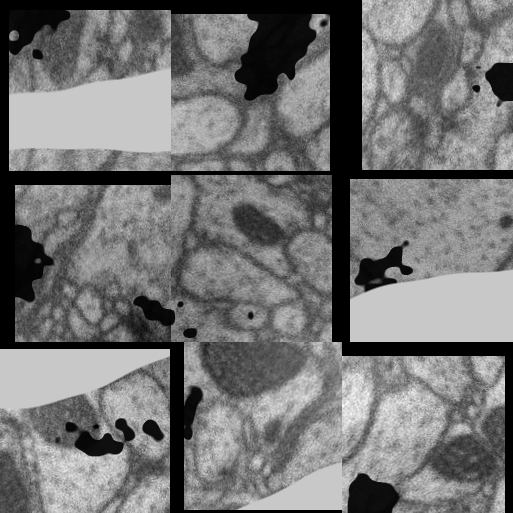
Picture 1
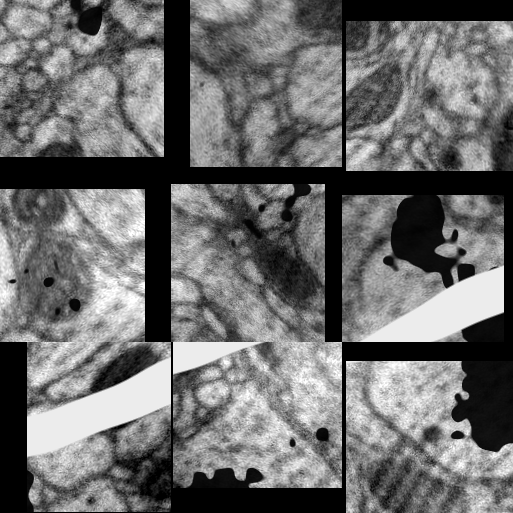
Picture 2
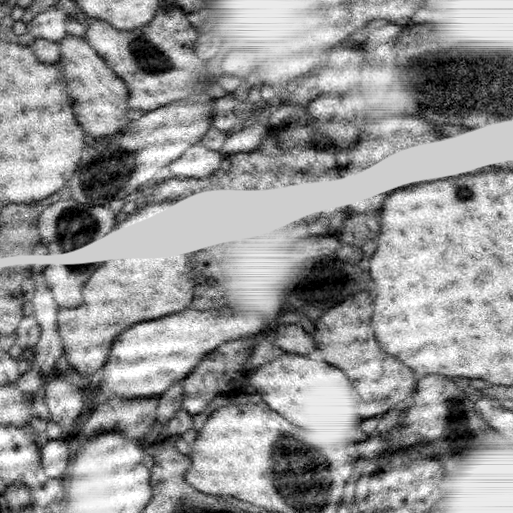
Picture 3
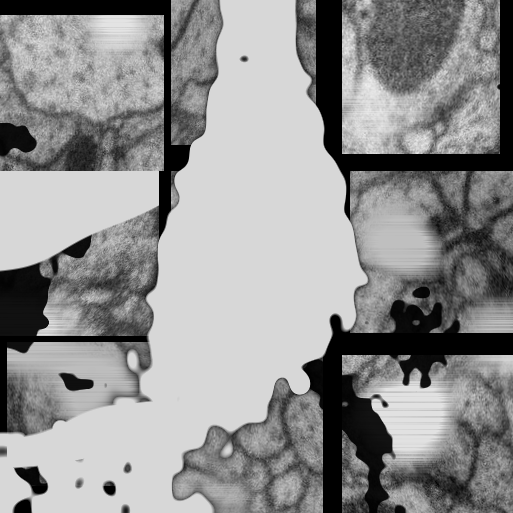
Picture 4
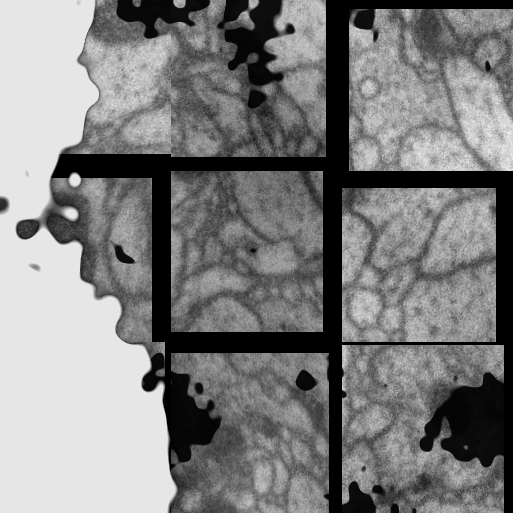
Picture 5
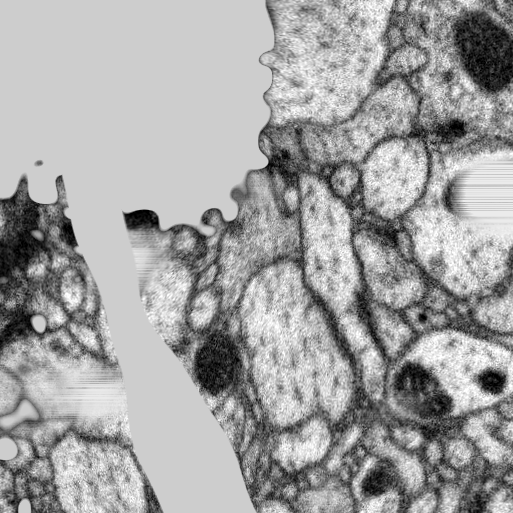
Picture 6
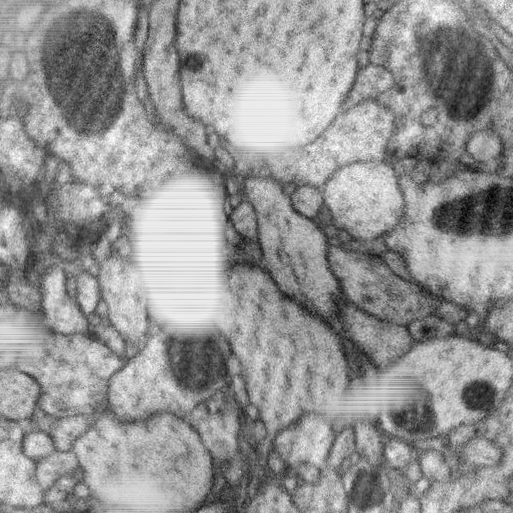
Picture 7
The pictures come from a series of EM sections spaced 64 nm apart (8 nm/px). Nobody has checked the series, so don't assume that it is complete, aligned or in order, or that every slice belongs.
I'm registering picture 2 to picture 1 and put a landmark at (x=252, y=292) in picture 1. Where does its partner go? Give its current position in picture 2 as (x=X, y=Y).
(x=36, y=362)

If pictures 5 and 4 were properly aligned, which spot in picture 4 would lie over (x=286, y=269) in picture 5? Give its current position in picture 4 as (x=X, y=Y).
(x=185, y=108)

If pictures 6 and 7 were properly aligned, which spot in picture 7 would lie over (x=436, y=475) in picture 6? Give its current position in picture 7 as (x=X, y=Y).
(x=419, y=492)

